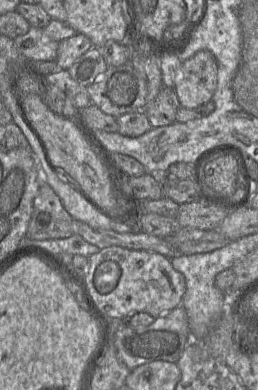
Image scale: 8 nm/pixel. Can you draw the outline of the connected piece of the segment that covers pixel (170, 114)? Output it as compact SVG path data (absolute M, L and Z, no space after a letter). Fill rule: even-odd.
M164 86L157 97L146 104L144 112L153 128L168 126L176 122L181 104L174 88Z

